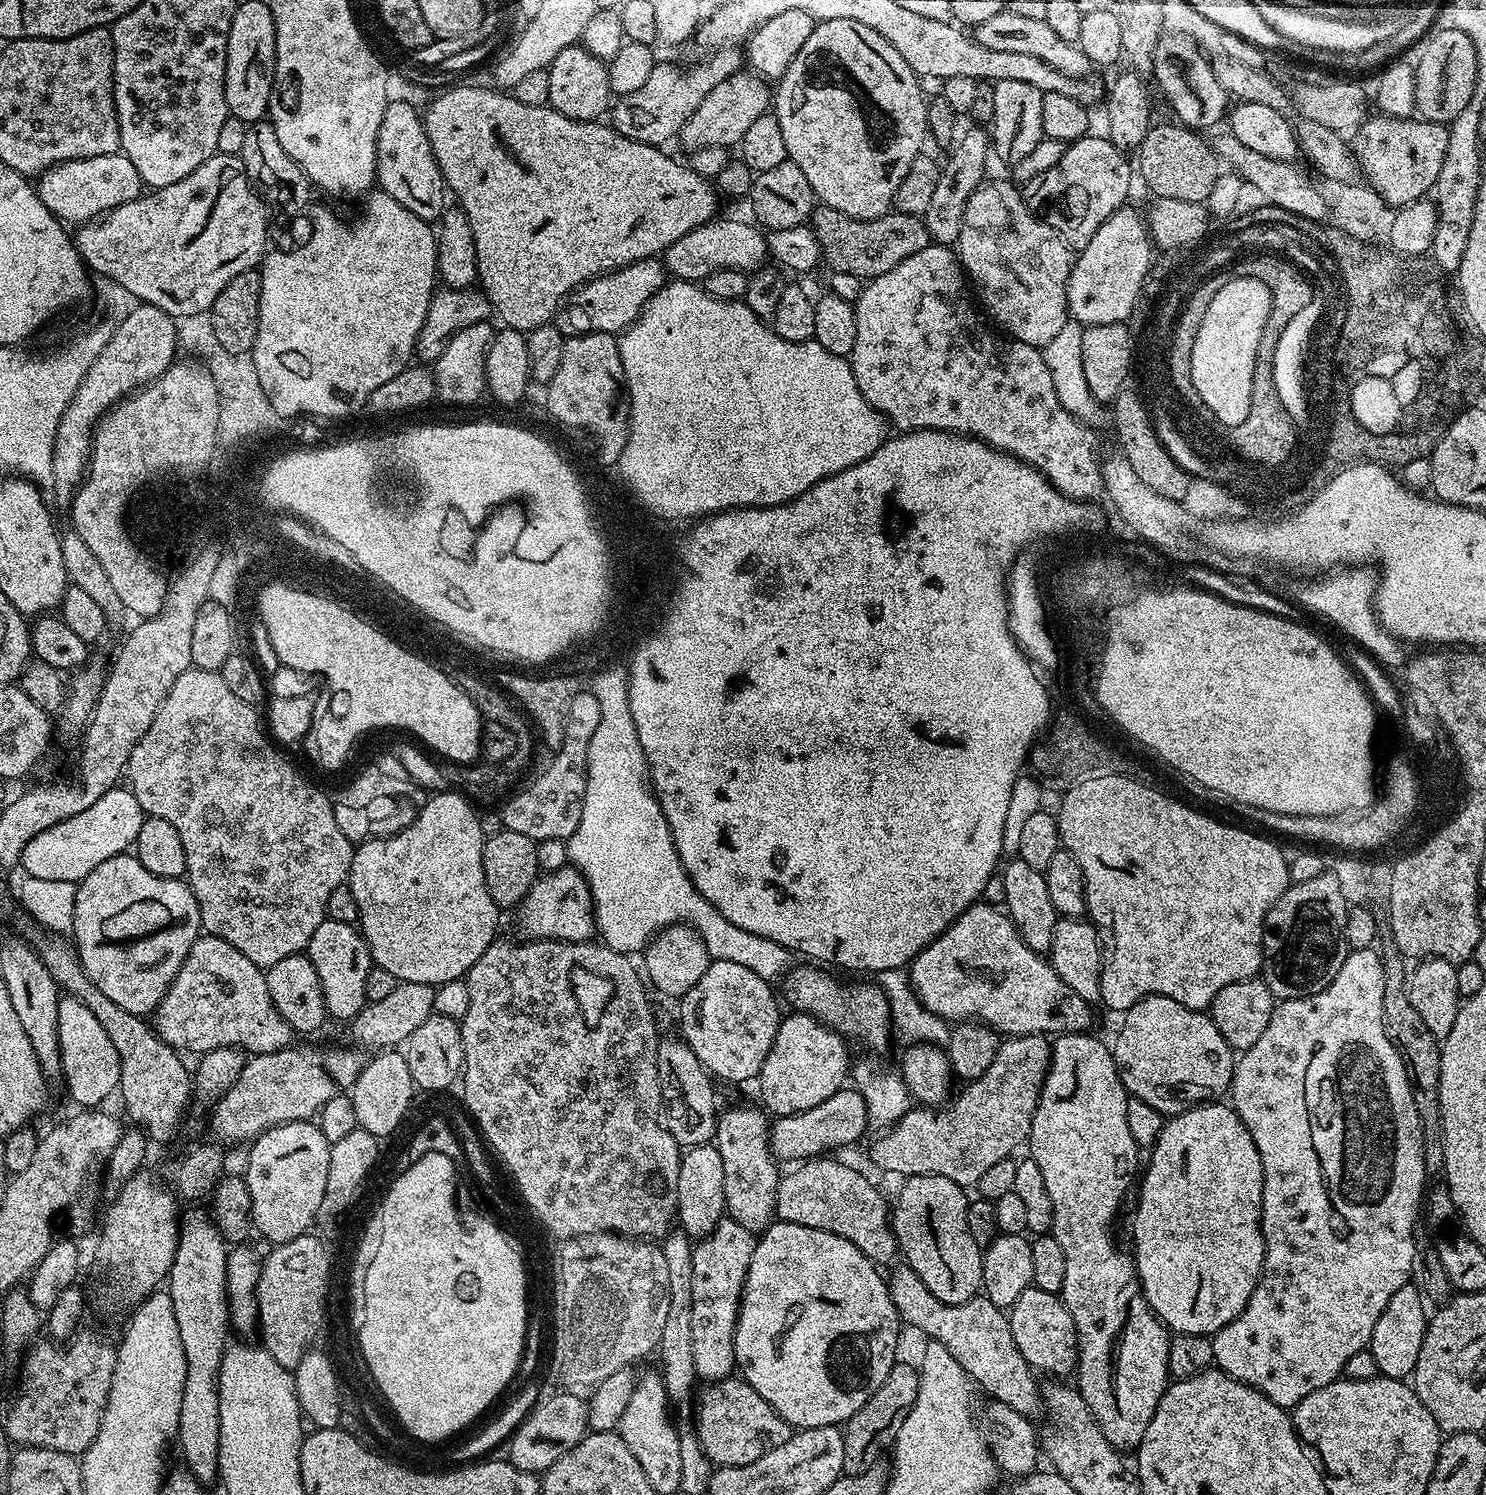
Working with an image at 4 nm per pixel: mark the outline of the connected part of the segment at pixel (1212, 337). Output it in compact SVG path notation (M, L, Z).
M1234 276L1211 299L1202 324L1198 326L1198 336L1190 360L1193 386L1213 412L1213 418L1219 425L1225 424L1225 429L1242 426L1250 414L1258 342L1262 342L1262 330L1266 330L1266 318L1270 318L1271 305L1272 295L1266 282L1253 276Z

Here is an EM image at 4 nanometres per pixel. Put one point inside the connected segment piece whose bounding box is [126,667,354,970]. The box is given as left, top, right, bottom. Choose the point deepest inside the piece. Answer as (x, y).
(263, 851)

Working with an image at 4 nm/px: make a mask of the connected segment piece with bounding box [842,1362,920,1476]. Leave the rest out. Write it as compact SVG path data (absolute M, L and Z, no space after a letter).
M915 1363L892 1365L890 1374L886 1374L886 1382L874 1390L865 1404L843 1425L844 1433L844 1470L849 1476L860 1476L881 1463L880 1455L893 1447L902 1422L906 1422L906 1414L910 1414L910 1406L914 1406L914 1398L918 1398L918 1382L920 1374Z

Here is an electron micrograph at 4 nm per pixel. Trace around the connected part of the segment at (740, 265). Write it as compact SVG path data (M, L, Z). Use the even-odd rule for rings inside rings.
M723 218L709 220L707 224L682 234L678 242L671 244L662 253L662 263L675 279L693 282L703 282L710 274L720 272L723 268L751 274L768 259L768 241L765 233L755 223Z

